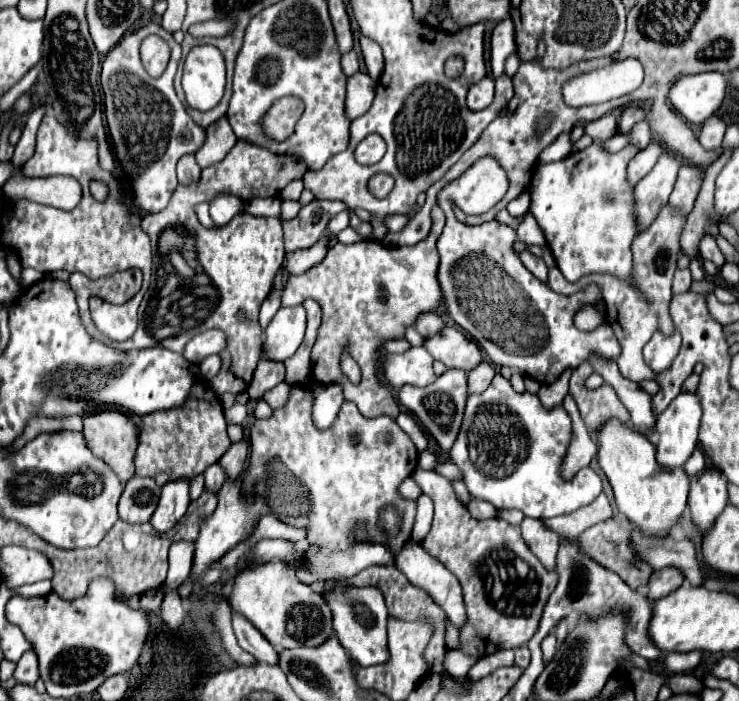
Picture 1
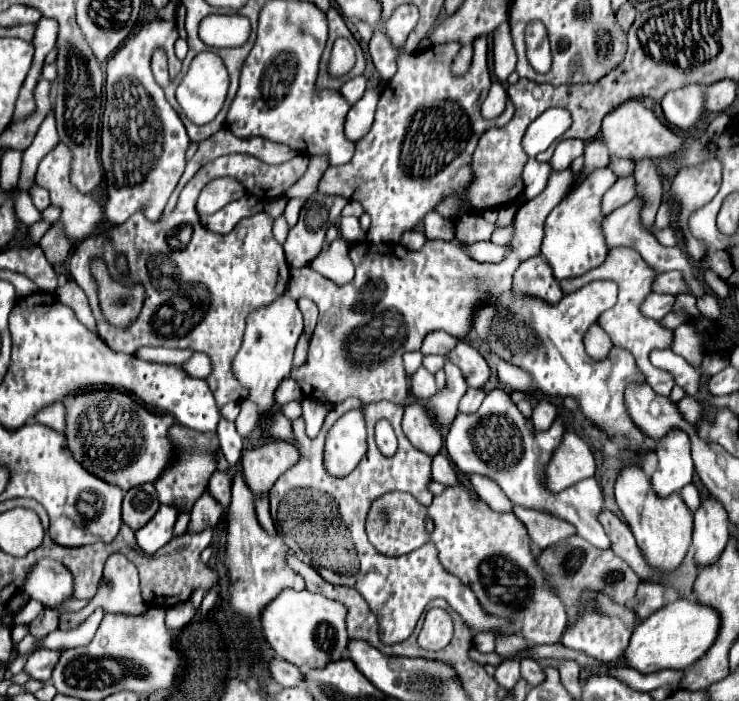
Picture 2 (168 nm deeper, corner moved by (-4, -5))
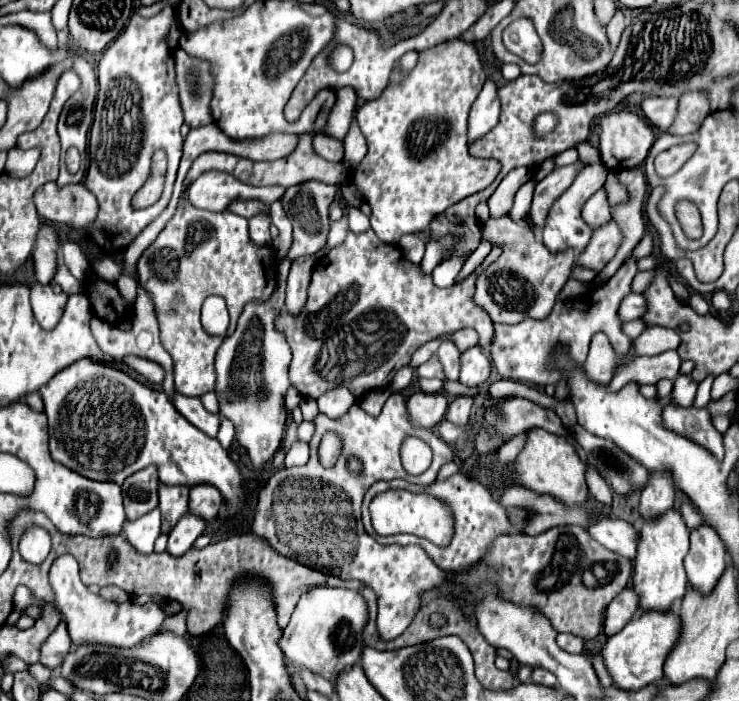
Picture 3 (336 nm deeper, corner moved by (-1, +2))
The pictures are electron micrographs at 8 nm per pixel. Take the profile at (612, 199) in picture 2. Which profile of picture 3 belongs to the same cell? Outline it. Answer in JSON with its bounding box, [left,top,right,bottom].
[583,190,611,230]

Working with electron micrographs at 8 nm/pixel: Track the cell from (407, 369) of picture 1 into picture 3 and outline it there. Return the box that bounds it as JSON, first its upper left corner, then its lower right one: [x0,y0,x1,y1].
[419,378,443,394]

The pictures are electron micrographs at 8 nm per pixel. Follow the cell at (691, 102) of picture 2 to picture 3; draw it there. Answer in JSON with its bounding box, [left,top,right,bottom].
[641,98,677,130]

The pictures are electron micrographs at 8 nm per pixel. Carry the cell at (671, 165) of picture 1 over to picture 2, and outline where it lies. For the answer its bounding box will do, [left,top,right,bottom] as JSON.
[604,197,706,299]

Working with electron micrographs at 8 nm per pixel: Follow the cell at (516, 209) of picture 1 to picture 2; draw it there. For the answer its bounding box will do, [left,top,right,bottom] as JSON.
[492,223,514,245]

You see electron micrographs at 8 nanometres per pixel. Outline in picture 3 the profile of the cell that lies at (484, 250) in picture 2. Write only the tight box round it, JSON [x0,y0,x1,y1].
[431,258,465,288]

